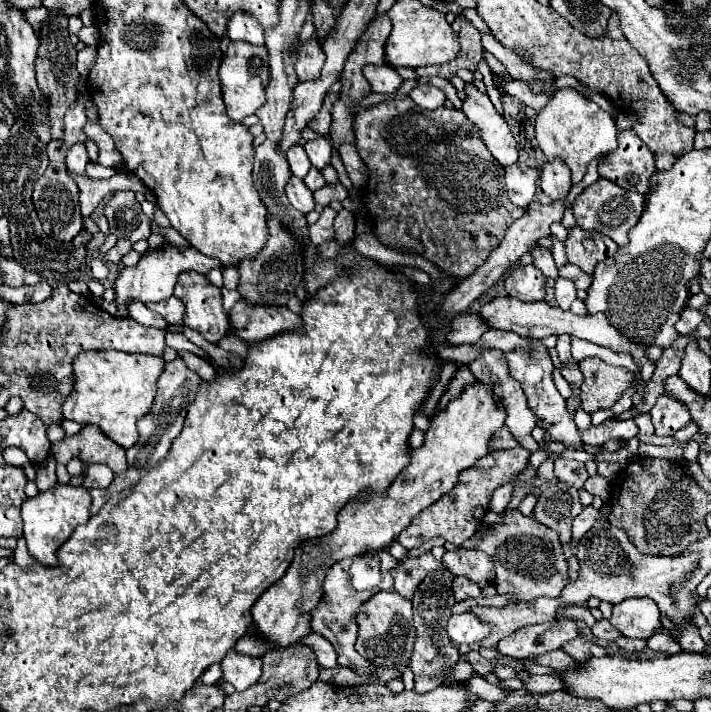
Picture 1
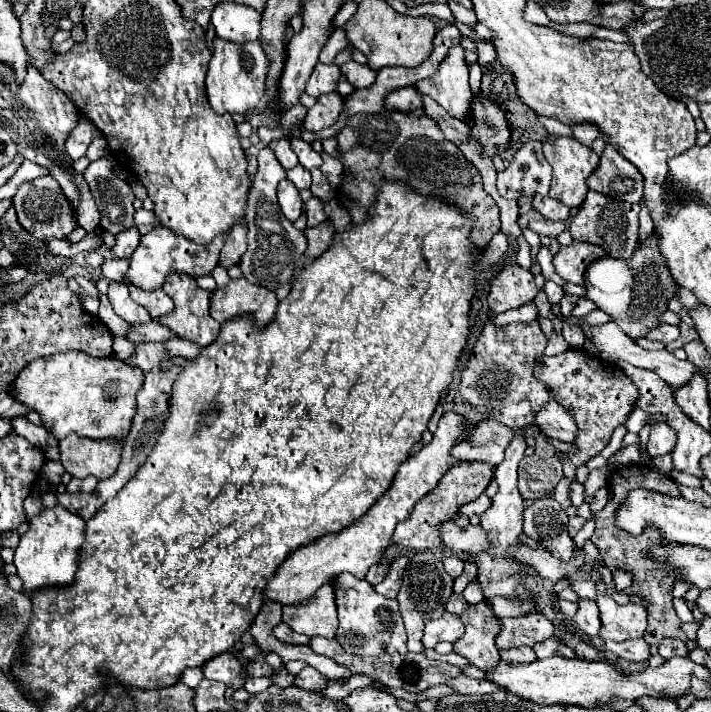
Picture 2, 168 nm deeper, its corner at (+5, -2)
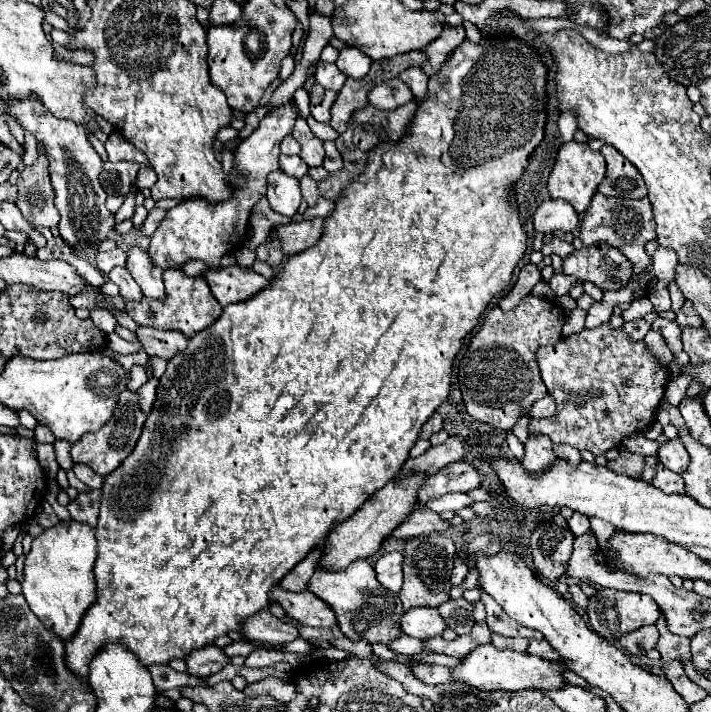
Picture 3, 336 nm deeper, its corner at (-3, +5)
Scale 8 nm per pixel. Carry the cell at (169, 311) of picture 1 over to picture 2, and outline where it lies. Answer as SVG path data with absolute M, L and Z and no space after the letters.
M129 287L129 291L131 291L131 299L135 303L139 303L141 307L145 307L155 321L169 315L175 307L173 301L169 299L169 295L165 295L163 289L155 291L155 293L147 293L147 291L137 291L135 287Z

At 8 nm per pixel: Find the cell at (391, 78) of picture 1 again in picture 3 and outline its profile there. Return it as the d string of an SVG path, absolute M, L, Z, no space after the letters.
M343 48L339 52L339 58L337 58L337 68L345 74L345 76L351 76L351 78L361 78L369 72L371 68L371 62L369 56L365 56L363 52L359 52L357 48Z

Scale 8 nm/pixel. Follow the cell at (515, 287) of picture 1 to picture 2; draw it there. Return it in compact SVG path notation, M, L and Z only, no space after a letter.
M505 265L499 275L491 281L487 301L493 313L503 313L531 303L535 295L537 285L533 281L533 273L519 265Z

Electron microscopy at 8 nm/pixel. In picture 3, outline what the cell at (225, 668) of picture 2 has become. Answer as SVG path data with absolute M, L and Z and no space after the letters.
M205 646L205 648L193 650L185 658L185 664L187 664L187 672L191 676L203 676L205 678L205 676L219 672L223 666L227 666L229 656L225 656L223 650L217 646Z

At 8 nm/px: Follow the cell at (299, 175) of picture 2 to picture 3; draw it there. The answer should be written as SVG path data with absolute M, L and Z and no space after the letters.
M279 156L279 168L281 172L285 172L287 176L293 176L293 178L301 178L303 174L307 174L307 168L305 168L305 162L299 158L299 156Z

